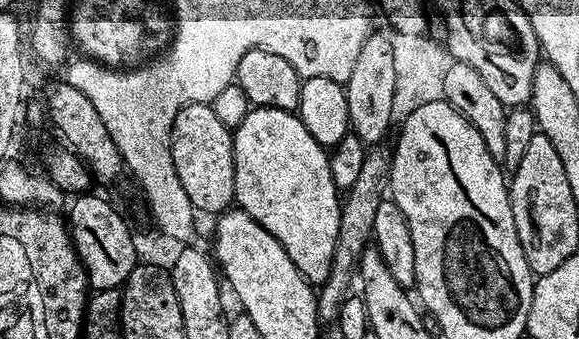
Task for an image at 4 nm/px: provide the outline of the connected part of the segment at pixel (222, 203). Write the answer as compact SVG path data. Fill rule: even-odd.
M182 104L169 129L169 149L187 198L198 213L220 214L234 203L233 134L219 122L212 104Z

